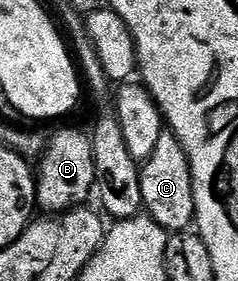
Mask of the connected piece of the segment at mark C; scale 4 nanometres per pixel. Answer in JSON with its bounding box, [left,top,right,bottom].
[140,129,195,233]

